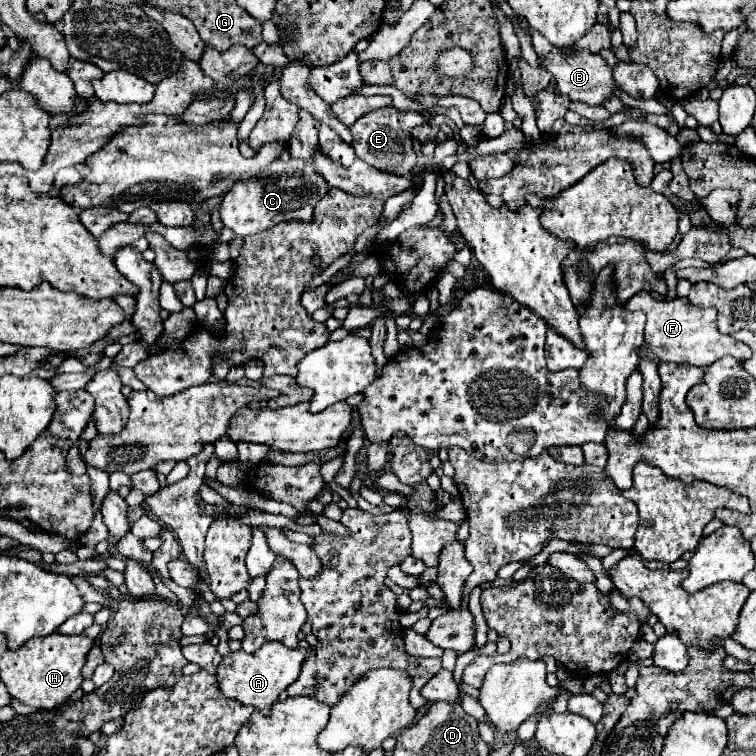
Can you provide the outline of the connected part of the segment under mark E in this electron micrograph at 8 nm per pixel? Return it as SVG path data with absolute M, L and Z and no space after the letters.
M394 106L388 108L378 108L376 112L368 112L368 116L362 116L356 124L350 126L350 132L354 136L354 150L356 156L364 162L368 162L370 166L384 170L384 172L392 172L392 174L400 174L406 176L410 174L412 166L416 162L408 162L404 158L408 158L412 142L410 142L410 130L414 126L422 126L426 124L428 118L422 112L414 112L414 110L396 110Z

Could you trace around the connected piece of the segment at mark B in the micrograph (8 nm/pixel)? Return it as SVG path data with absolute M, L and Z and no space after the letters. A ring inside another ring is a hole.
M576 50L574 56L562 56L562 54L546 54L540 58L540 64L544 70L548 70L556 78L556 90L564 96L568 96L572 102L580 100L586 104L604 104L608 98L616 96L618 84L612 76L612 68L606 64L606 60L598 54Z

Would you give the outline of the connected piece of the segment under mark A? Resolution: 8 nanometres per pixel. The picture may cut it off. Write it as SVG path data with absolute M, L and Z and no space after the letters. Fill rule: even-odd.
M266 642L260 650L246 654L242 650L230 652L224 656L222 664L216 670L216 678L220 684L220 690L228 696L234 698L246 706L254 706L260 712L268 712L272 704L278 700L280 692L286 690L300 674L300 668L304 660L308 658L310 648L288 648L280 642Z

